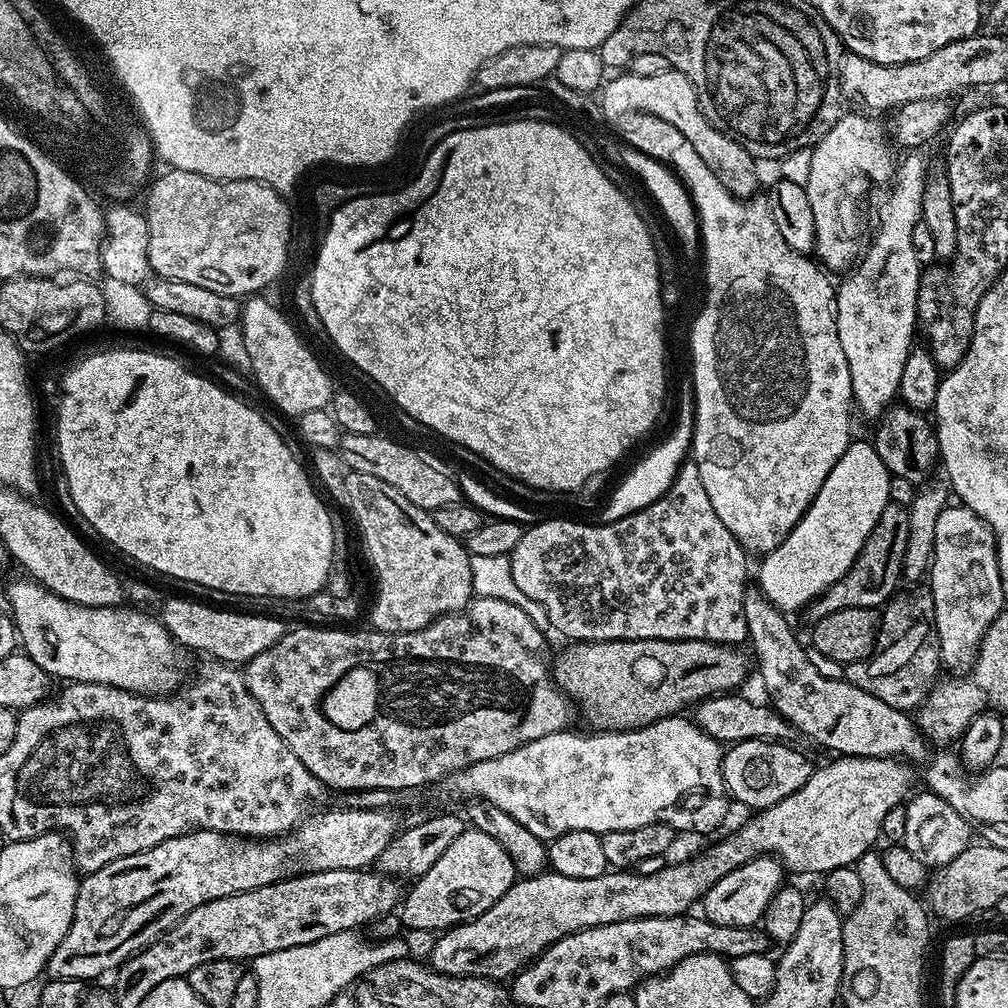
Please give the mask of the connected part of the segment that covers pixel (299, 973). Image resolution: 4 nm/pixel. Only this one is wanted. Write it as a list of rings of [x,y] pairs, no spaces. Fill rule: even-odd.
[[[338,932],[334,936],[326,936],[316,940],[313,944],[304,944],[299,952],[293,954],[293,960],[280,962],[272,968],[272,958],[258,956],[254,961],[254,975],[259,981],[261,993],[272,991],[276,996],[285,996],[292,1004],[312,1004],[332,999],[347,984],[352,984],[359,976],[376,968],[380,964],[389,964],[393,959],[391,953],[380,954],[381,950],[388,950],[391,942],[384,940],[380,945],[367,944],[359,940],[352,932]]]

